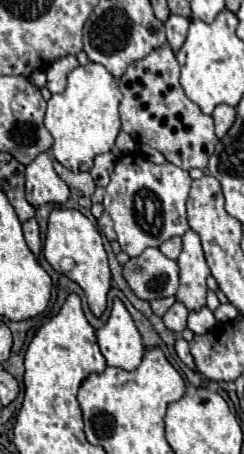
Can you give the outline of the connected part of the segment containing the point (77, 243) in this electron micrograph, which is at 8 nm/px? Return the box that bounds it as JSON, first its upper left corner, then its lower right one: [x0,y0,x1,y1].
[43,208,111,316]

